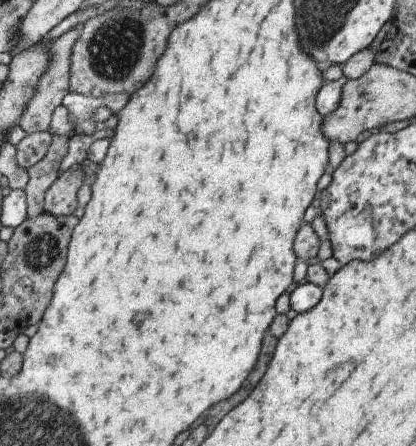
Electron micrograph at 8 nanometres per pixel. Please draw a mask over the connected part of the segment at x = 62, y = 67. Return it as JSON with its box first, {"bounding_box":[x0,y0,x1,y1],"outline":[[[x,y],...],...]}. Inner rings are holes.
{"bounding_box":[16,25,80,134],"outline":[[[80,25],[72,26],[68,31],[60,35],[60,37],[49,43],[47,47],[49,58],[45,67],[46,71],[39,75],[32,97],[29,99],[31,106],[22,113],[16,123],[24,133],[33,134],[48,131],[53,105],[60,105],[62,97],[68,92],[69,57],[75,39],[80,35],[80,29]]]}

